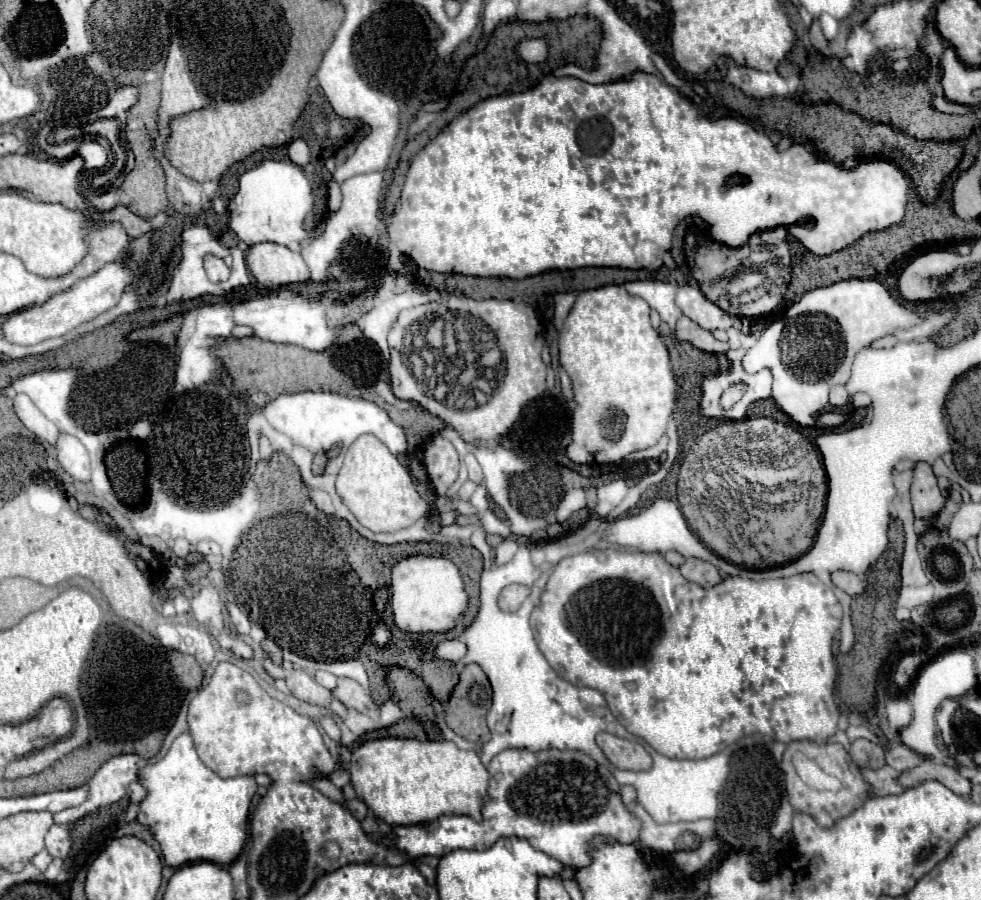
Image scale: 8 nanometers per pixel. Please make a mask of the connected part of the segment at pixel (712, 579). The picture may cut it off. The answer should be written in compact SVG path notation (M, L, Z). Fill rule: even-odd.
M686 560L686 564L680 568L680 572L684 578L688 578L690 582L696 582L704 588L712 588L722 582L720 572L704 560Z

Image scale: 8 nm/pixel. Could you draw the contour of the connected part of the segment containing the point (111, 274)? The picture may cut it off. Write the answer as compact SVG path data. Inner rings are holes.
M122 262L106 264L94 276L88 276L88 278L80 280L76 286L72 286L70 290L52 296L42 306L32 306L32 308L10 314L2 322L2 334L4 334L4 338L8 342L22 344L22 346L32 346L32 344L40 344L40 342L44 342L48 338L64 336L72 328L76 328L76 326L88 322L88 320L96 318L98 314L114 308L116 302L120 300L124 288L130 284L130 278L132 278L132 272L130 272L130 268L126 264L122 264Z

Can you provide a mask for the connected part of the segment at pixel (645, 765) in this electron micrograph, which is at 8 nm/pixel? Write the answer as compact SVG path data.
M600 732L596 736L596 744L602 748L608 762L618 770L648 770L652 766L650 754L644 750L644 746L636 742L622 740L608 732Z

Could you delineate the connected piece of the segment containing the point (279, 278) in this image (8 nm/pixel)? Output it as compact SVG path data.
M258 244L258 246L266 248L256 248L256 246L250 248L246 262L260 288L276 290L288 284L308 282L310 270L298 252L292 252L280 244Z

